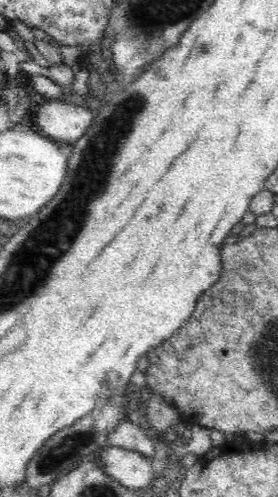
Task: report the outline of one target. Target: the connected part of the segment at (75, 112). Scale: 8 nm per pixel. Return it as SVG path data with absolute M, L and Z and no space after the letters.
M48 99L36 107L33 123L42 135L57 143L74 143L80 139L96 118L97 109L91 105L75 105Z

